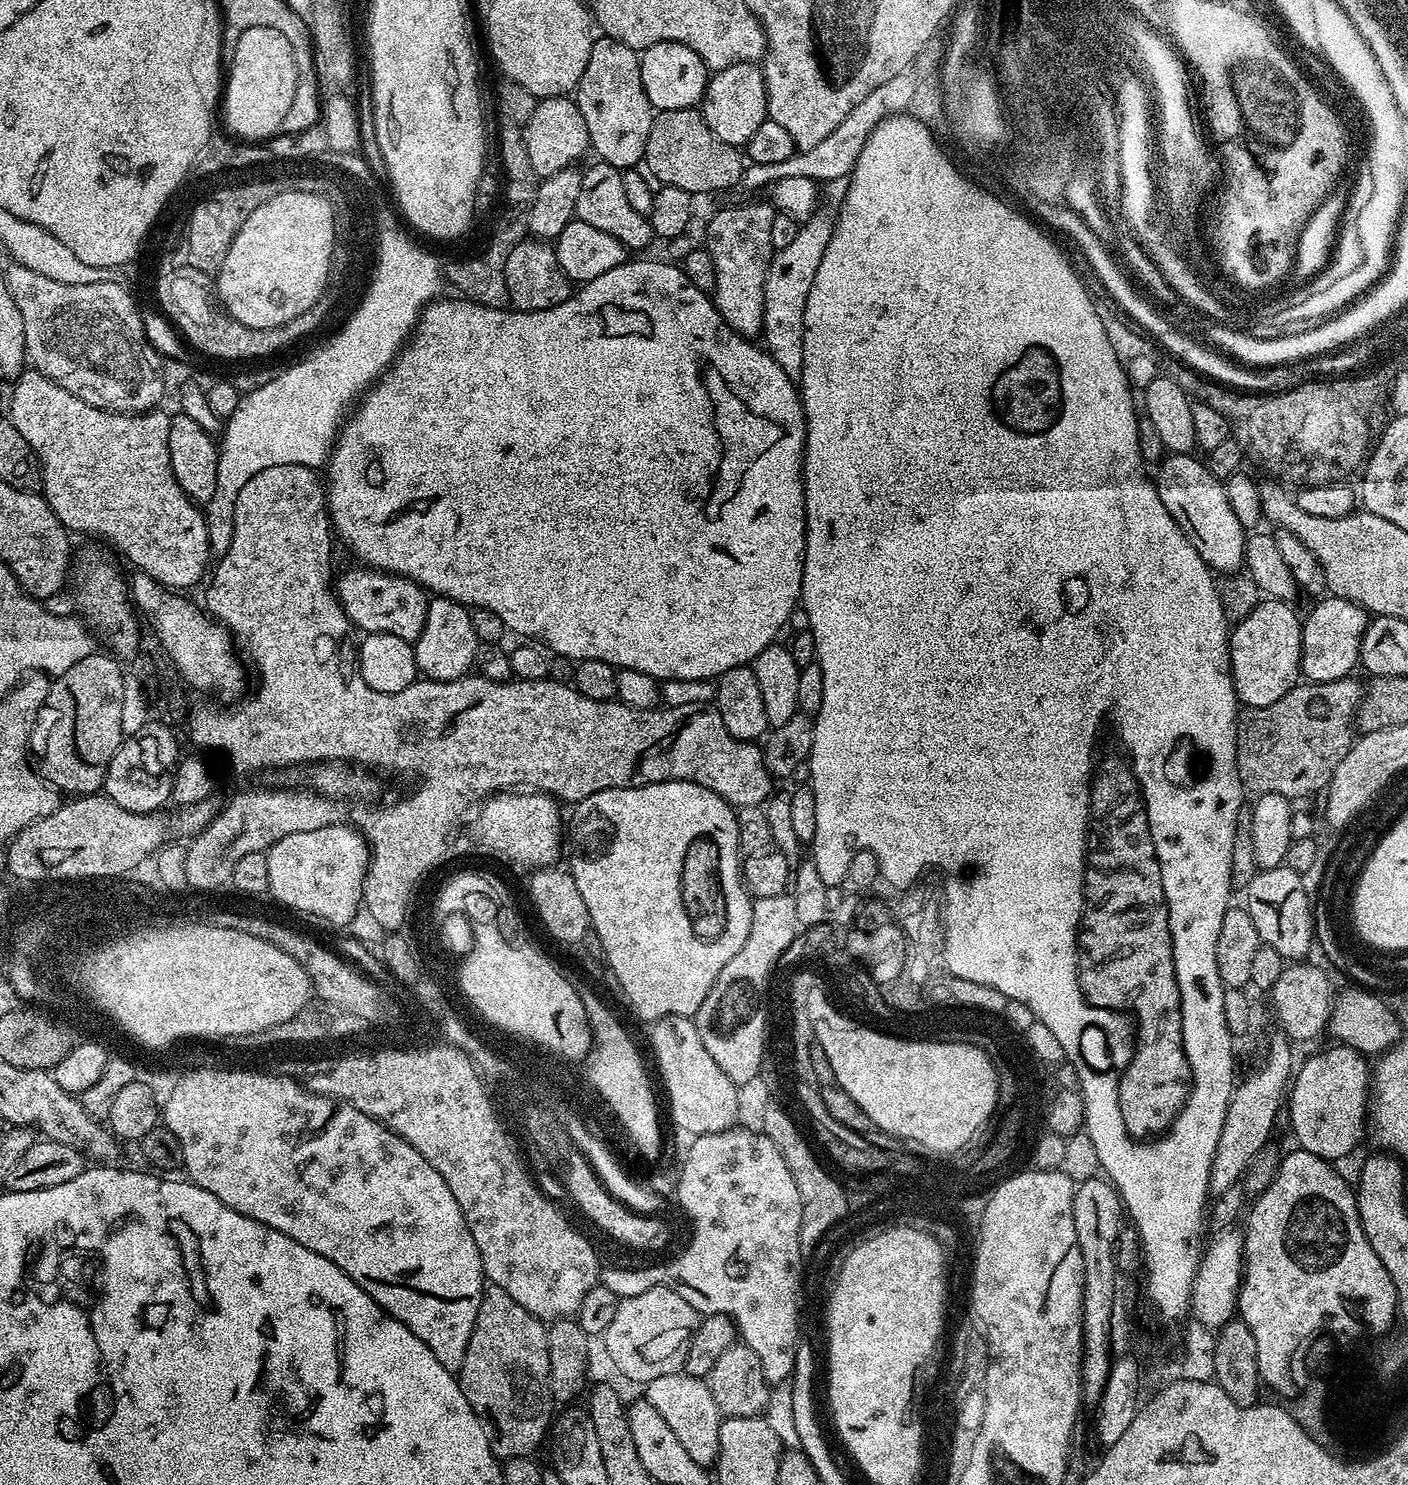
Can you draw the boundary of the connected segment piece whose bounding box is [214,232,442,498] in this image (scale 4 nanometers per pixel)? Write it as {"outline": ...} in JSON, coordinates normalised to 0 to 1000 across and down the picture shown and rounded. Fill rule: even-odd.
{"outline":[[[287,156],[273,158],[272,166],[270,167],[269,185],[267,185],[266,193],[264,193],[261,204],[252,205],[253,211],[242,220],[241,224],[234,232],[229,232],[222,240],[206,246],[194,256],[183,259],[180,264],[174,263],[171,266],[166,279],[161,281],[158,296],[155,299],[156,310],[152,327],[154,335],[167,335],[172,327],[180,322],[180,319],[186,319],[186,316],[192,316],[192,314],[217,312],[224,316],[227,312],[227,314],[232,313],[249,275],[278,247],[278,243],[292,227],[301,205],[313,199],[313,178],[310,178],[309,174],[303,168],[298,167],[295,161],[287,164],[287,158]]]}

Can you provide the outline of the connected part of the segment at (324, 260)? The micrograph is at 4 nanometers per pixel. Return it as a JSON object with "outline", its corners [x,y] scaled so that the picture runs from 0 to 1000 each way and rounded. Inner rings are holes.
{"outline":[[[204,129],[202,132],[199,131],[199,135],[192,133],[188,138],[183,139],[183,141],[181,141],[178,147],[175,147],[172,155],[169,155],[169,158],[161,171],[161,176],[158,176],[156,182],[152,189],[152,194],[155,197],[155,202],[158,209],[169,217],[172,217],[178,221],[195,220],[196,220],[196,215],[205,217],[205,213],[207,213],[207,210],[214,210],[216,205],[222,205],[222,199],[224,199],[224,197],[227,197],[227,191],[230,191],[230,183],[233,180],[233,164],[236,164],[236,156],[239,154],[237,152],[236,148],[233,148],[233,140],[230,140],[230,135],[233,132],[229,135],[224,135],[224,133],[226,133],[226,131]]]}

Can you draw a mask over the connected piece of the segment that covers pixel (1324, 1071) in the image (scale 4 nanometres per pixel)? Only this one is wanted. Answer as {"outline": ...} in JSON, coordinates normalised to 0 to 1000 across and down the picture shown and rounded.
{"outline":[[[945,704],[941,708],[932,711],[926,717],[921,719],[916,730],[916,737],[913,741],[913,752],[918,754],[918,762],[925,775],[950,782],[957,778],[966,770],[970,762],[970,755],[973,752],[973,716],[967,709],[960,706]]]}

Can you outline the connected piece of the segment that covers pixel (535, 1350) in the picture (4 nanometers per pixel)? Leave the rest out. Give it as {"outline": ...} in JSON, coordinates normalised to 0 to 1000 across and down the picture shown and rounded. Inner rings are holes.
{"outline":[[[344,867],[344,873],[339,879],[339,888],[331,906],[331,914],[325,925],[327,935],[331,939],[331,944],[337,952],[347,962],[347,970],[349,978],[356,984],[366,980],[378,980],[380,975],[386,970],[389,958],[392,956],[393,943],[391,939],[391,909],[389,894],[381,886],[377,886],[359,869]]]}

